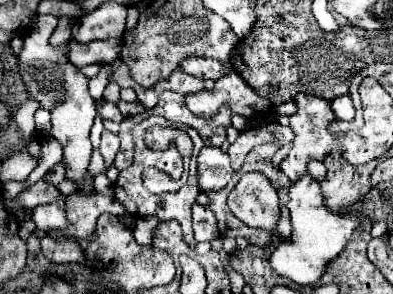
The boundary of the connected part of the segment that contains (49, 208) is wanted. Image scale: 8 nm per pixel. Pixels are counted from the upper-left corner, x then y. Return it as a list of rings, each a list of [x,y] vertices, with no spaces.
[[[61,195],[53,203],[45,203],[45,205],[35,207],[31,219],[35,221],[37,229],[49,231],[49,229],[65,227],[65,223],[67,223],[67,219],[65,219],[65,201],[67,201],[67,197]]]

